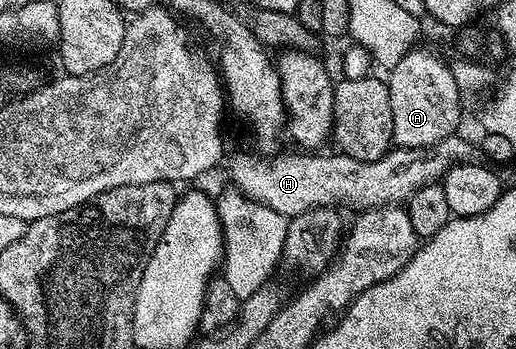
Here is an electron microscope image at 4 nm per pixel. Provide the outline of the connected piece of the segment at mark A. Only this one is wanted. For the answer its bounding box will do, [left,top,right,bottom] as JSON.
[387,47,463,149]

